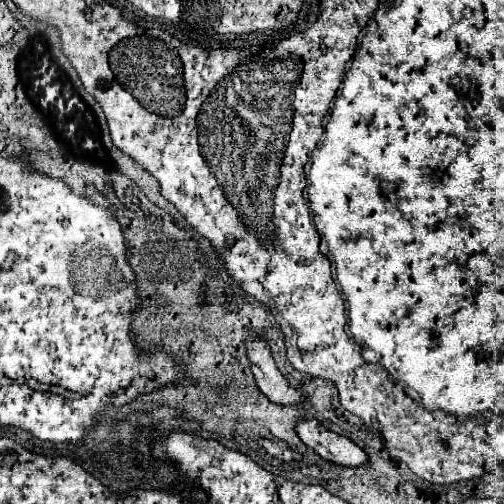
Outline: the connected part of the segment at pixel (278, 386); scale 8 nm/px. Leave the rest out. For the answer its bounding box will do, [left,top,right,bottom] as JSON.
[246,336,300,404]

